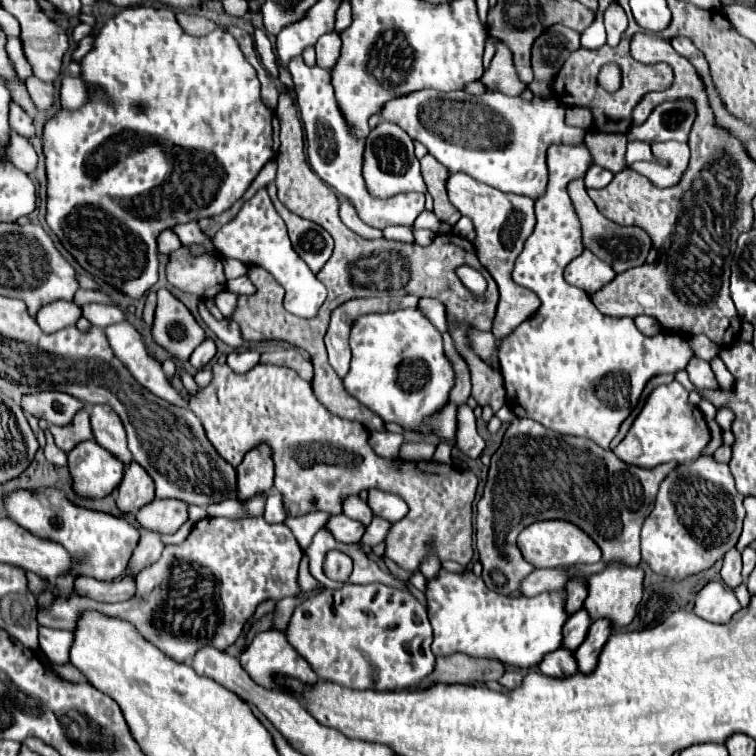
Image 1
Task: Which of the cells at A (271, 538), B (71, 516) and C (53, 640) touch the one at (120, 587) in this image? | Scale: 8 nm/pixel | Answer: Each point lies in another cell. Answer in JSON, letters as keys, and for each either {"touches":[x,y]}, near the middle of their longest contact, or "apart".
{"A":{"touches":[112,602]},"B":{"touches":[106,580]},"C":"apart"}

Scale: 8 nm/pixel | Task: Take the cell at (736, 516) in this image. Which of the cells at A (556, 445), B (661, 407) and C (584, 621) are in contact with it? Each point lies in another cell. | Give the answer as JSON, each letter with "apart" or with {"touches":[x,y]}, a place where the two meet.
{"A":{"touches":[650,512]},"B":{"touches":[689,460]},"C":"apart"}

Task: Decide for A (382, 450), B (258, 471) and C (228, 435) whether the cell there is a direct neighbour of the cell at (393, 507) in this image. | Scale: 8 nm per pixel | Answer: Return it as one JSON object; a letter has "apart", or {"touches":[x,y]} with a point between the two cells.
{"A":"apart","B":"apart","C":{"touches":[394,494]}}

